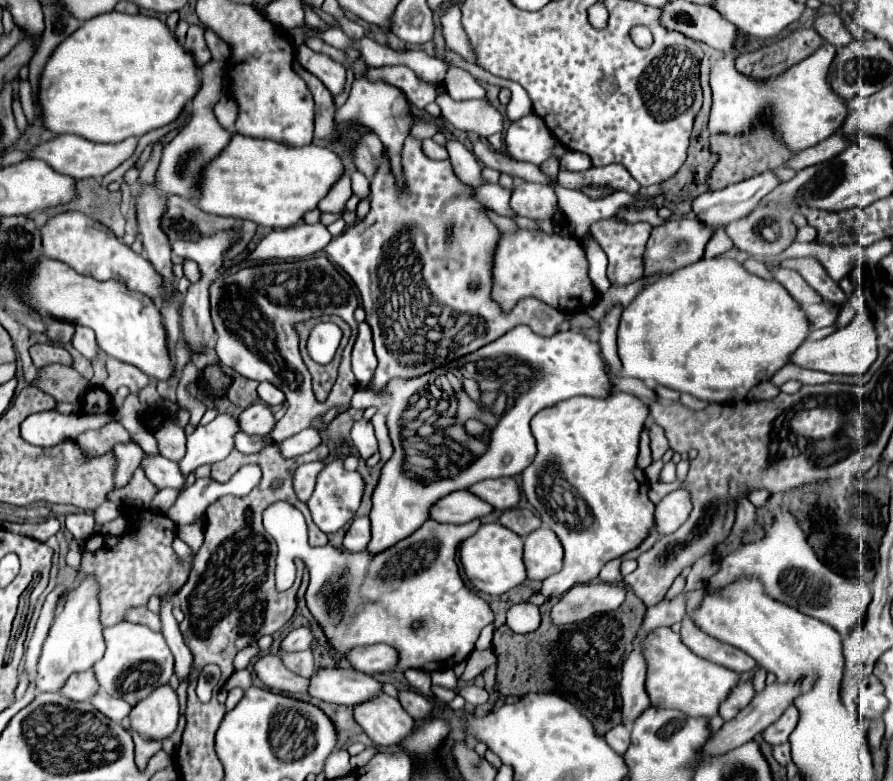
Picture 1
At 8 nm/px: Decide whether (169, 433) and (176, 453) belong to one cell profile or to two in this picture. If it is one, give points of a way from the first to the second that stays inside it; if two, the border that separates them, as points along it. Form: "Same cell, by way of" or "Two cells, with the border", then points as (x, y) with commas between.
Same cell, by way of (180, 444)

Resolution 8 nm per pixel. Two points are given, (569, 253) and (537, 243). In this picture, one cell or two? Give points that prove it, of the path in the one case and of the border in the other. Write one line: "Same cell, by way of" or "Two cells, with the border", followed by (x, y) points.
Same cell, by way of (555, 266)

